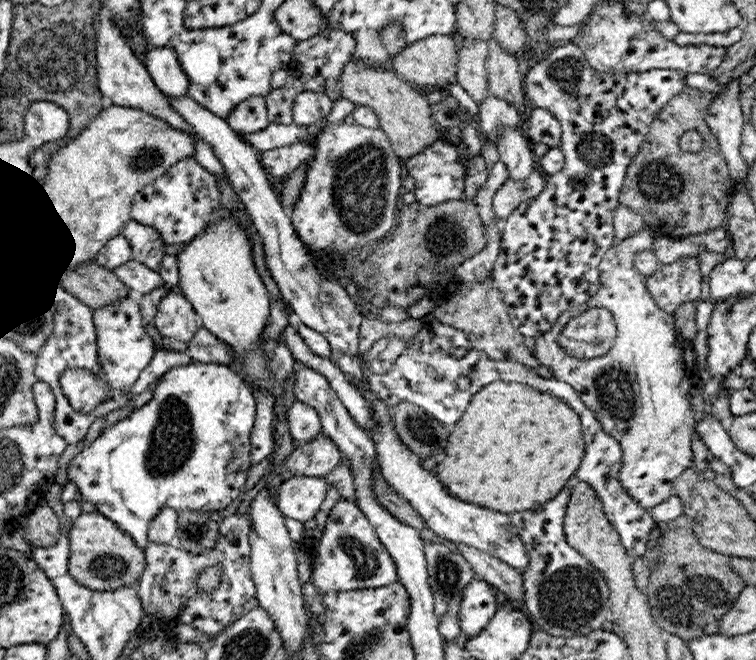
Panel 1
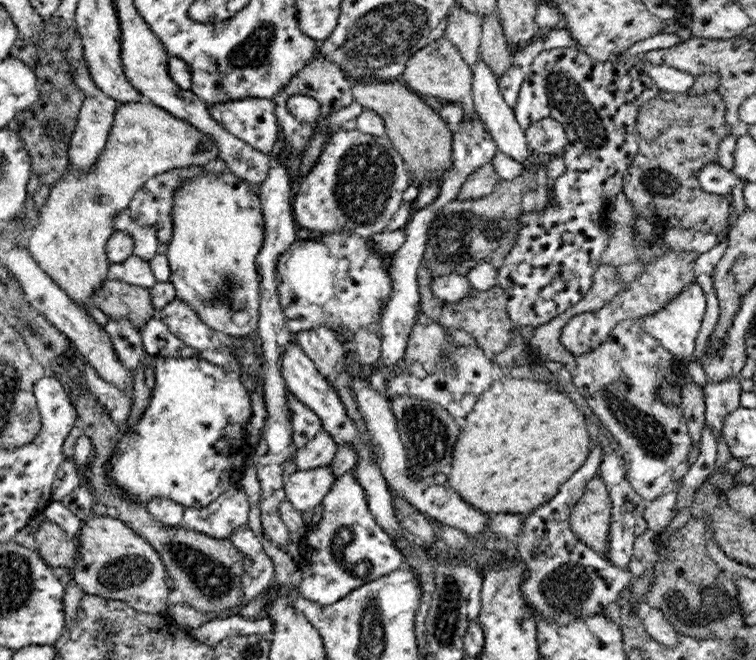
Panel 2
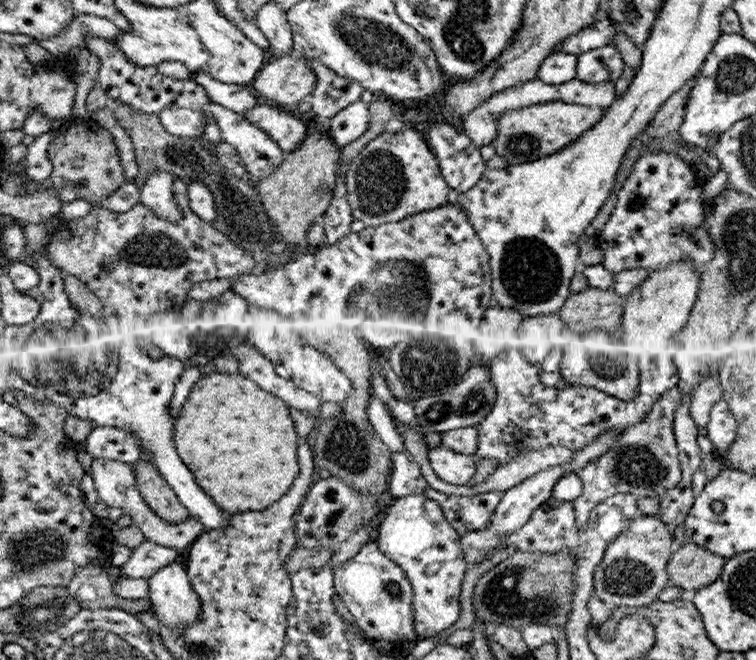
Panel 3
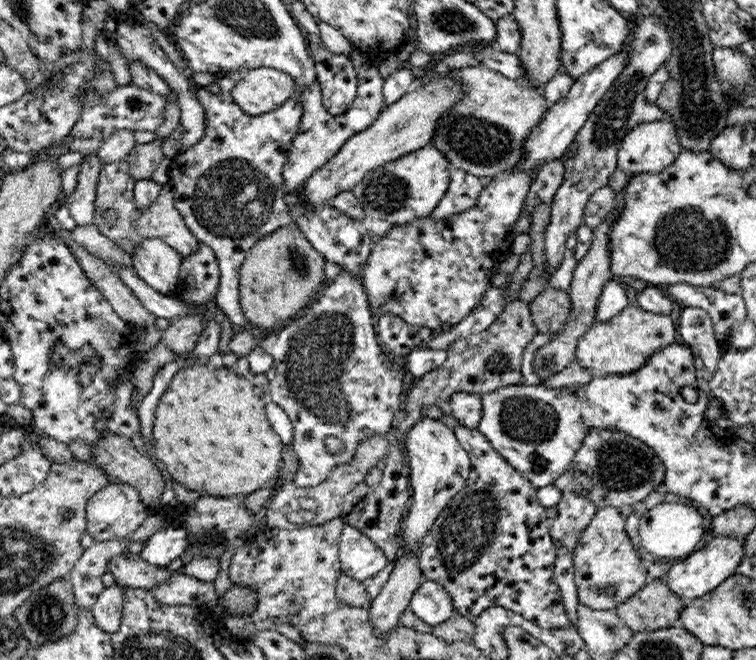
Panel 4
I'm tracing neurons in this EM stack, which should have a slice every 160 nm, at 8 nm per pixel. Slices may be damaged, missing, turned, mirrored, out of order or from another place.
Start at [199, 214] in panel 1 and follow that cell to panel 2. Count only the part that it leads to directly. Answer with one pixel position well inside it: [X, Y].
[151, 205]

